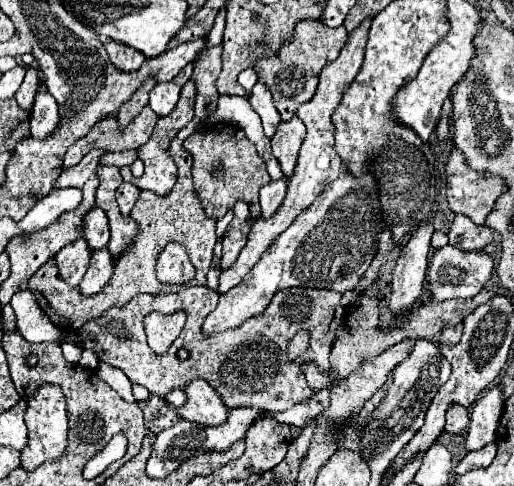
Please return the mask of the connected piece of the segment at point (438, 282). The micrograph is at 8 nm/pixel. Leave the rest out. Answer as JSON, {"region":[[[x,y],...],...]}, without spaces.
{"region":[[[445,245],[443,249],[437,249],[431,257],[431,265],[427,269],[429,275],[429,291],[433,301],[447,301],[447,299],[459,299],[459,297],[473,297],[477,295],[485,283],[491,279],[491,271],[495,267],[495,261],[491,255],[487,255],[483,249],[473,253],[461,253],[459,249],[453,249],[451,245]]]}

